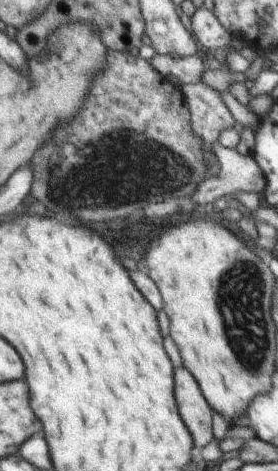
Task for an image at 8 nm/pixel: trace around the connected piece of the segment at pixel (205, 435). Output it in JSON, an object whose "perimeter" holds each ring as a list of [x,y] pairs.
{"perimeter":[[[183,365],[175,370],[177,411],[193,438],[193,447],[205,447],[213,439],[212,407],[206,402],[199,384]]]}

